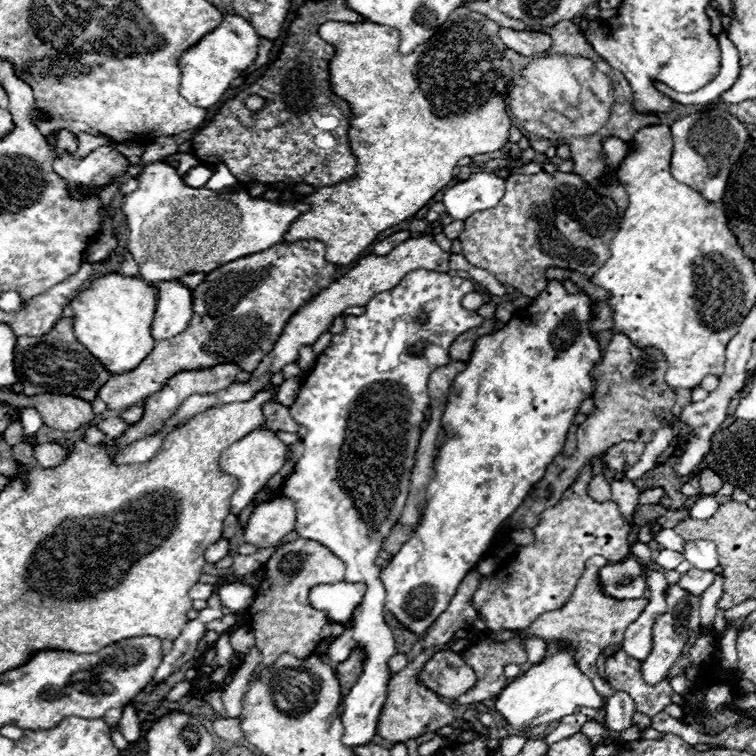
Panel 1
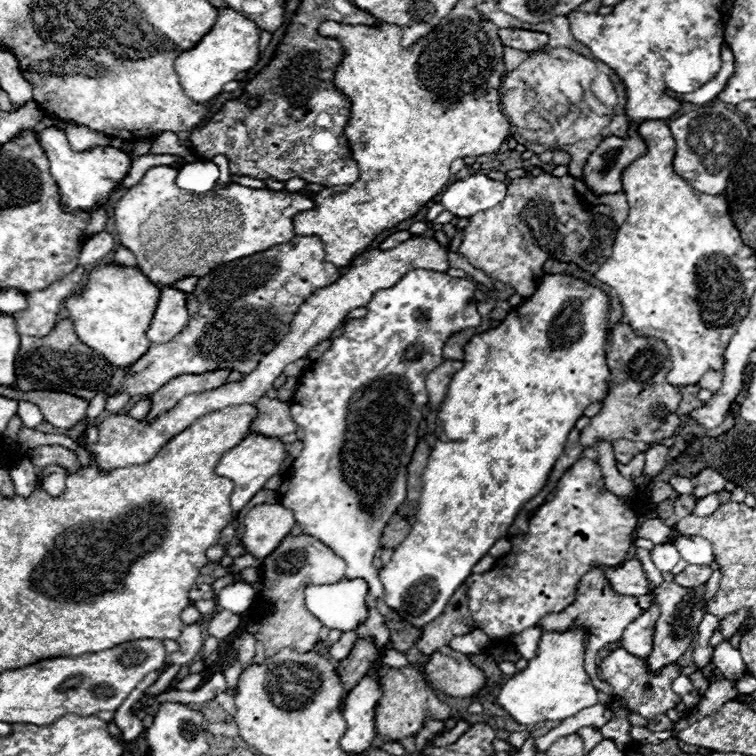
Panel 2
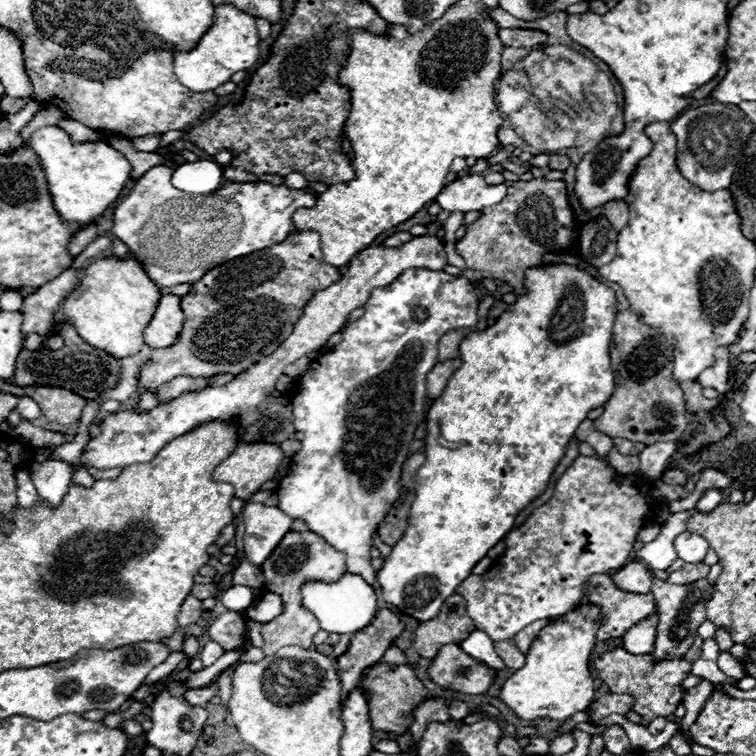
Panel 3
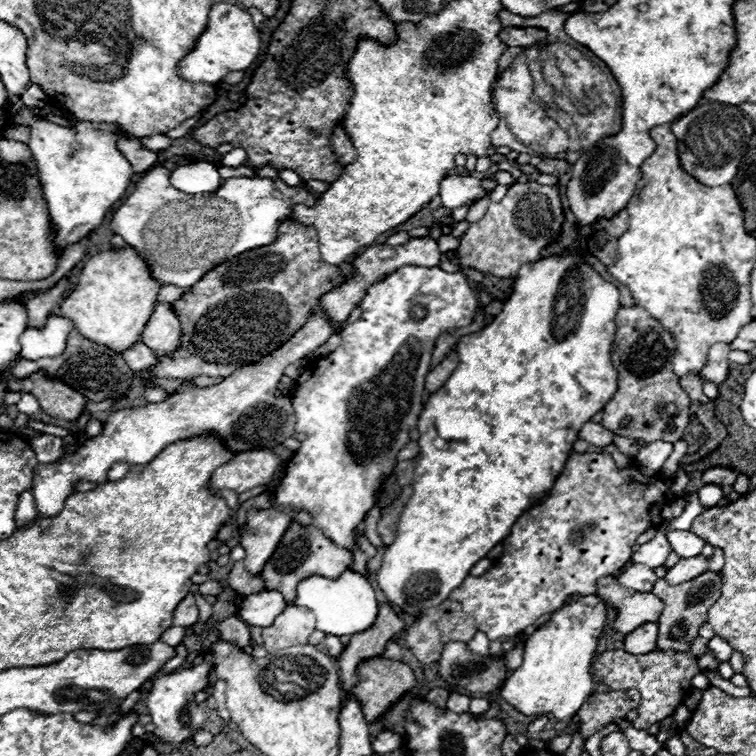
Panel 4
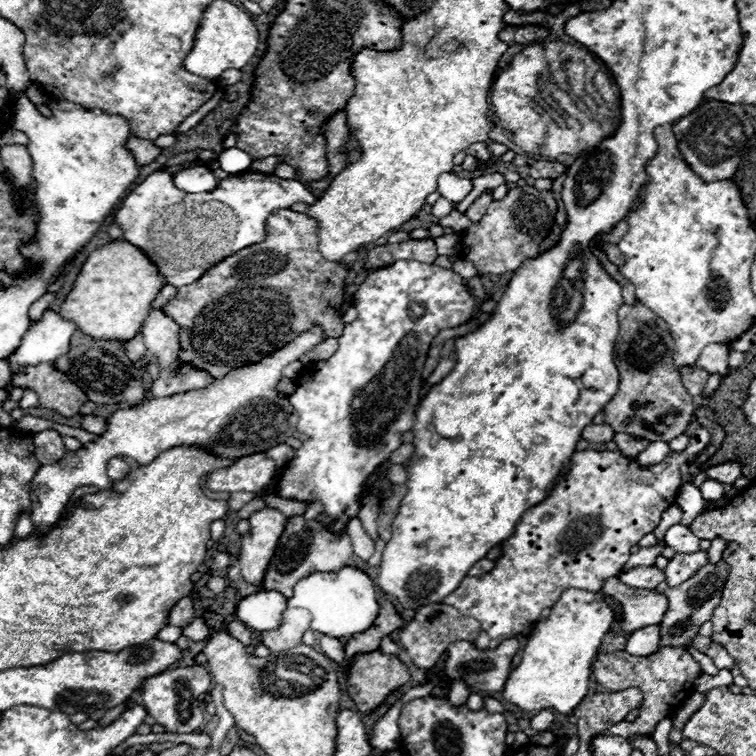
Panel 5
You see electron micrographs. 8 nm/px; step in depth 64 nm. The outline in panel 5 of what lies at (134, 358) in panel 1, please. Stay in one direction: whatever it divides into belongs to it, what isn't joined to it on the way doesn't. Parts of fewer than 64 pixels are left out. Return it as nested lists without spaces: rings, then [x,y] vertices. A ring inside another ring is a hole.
[[[116,240],[88,256],[74,282],[74,290],[62,302],[60,316],[72,320],[78,330],[94,340],[128,342],[144,326],[162,286],[164,282],[156,276],[156,266],[148,262],[148,256],[140,254],[130,242]]]

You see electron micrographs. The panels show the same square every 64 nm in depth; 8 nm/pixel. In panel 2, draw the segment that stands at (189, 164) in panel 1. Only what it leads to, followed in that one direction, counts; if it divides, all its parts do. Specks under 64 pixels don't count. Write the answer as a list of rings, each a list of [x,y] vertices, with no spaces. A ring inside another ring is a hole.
[[[158,154],[158,156],[136,156],[134,160],[132,160],[132,168],[130,168],[130,172],[128,172],[128,176],[122,180],[122,188],[132,188],[132,186],[136,186],[140,180],[142,180],[142,176],[146,174],[146,170],[148,168],[152,168],[152,166],[160,166],[160,164],[166,164],[166,166],[172,166],[172,164],[180,164],[180,166],[184,166],[186,164],[186,160],[182,158],[182,156],[172,156],[172,154]]]

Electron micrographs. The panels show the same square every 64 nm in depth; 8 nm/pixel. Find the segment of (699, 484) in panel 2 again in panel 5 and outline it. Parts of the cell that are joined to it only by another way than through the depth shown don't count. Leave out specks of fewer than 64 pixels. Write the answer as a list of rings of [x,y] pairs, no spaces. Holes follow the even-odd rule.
[[[726,462],[724,466],[714,466],[706,470],[706,478],[710,480],[718,480],[722,484],[734,484],[740,478],[740,466],[736,466],[736,462]]]

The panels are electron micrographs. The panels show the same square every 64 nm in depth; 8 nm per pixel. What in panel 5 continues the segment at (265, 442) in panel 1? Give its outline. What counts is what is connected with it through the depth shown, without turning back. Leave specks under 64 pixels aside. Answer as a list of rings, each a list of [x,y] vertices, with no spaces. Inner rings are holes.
[[[250,454],[236,458],[228,468],[214,470],[206,488],[214,492],[260,492],[266,488],[274,476],[276,462],[266,454]]]

